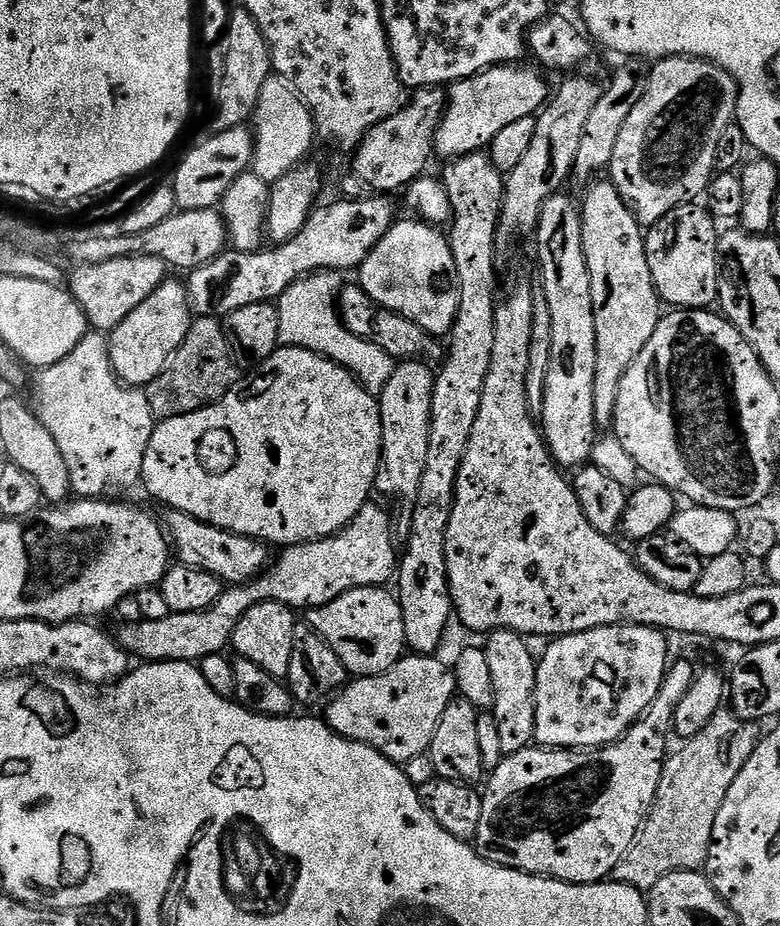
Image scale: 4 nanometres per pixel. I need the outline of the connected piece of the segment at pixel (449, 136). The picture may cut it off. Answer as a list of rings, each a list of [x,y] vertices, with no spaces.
[[[506,64],[494,68],[485,68],[484,71],[479,72],[478,75],[471,76],[465,80],[458,80],[455,84],[451,85],[451,87],[447,89],[446,95],[448,97],[448,107],[444,109],[444,117],[442,118],[440,129],[436,135],[436,152],[439,153],[439,155],[444,155],[444,158],[455,158],[458,156],[464,156],[467,154],[467,152],[479,152],[487,149],[489,145],[491,145],[492,139],[494,139],[494,137],[496,137],[498,134],[498,130],[502,130],[506,126],[512,125],[514,122],[522,122],[522,118],[526,118],[527,116],[536,116],[537,113],[543,109],[544,105],[547,104],[550,99],[550,87],[548,88],[547,82],[544,81],[534,69],[520,67],[524,66]]]

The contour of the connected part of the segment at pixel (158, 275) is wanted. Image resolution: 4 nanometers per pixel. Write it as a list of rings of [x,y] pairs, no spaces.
[[[119,256],[106,262],[75,265],[77,268],[70,272],[68,286],[73,297],[87,314],[88,323],[95,331],[111,333],[122,321],[134,311],[158,286],[164,283],[170,269],[162,262],[162,258],[153,256]]]

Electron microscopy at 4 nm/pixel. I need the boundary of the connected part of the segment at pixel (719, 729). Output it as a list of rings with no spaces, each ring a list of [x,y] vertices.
[[[725,706],[716,711],[706,730],[698,730],[692,740],[683,741],[681,748],[665,759],[652,811],[640,825],[640,833],[622,862],[614,866],[611,879],[615,883],[647,894],[666,874],[703,869],[714,834],[714,818],[718,818],[718,810],[722,810],[734,778],[738,778],[742,766],[746,766],[750,754],[760,744],[760,728],[757,721],[744,720]]]

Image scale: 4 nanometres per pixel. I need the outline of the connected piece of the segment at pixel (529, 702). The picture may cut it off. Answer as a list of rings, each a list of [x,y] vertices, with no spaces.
[[[500,628],[497,632],[487,633],[482,647],[486,663],[490,666],[490,679],[494,682],[494,702],[491,714],[498,726],[498,735],[505,756],[518,754],[529,747],[536,739],[534,730],[534,694],[536,693],[537,657],[532,657],[528,649],[529,641],[518,632]]]

